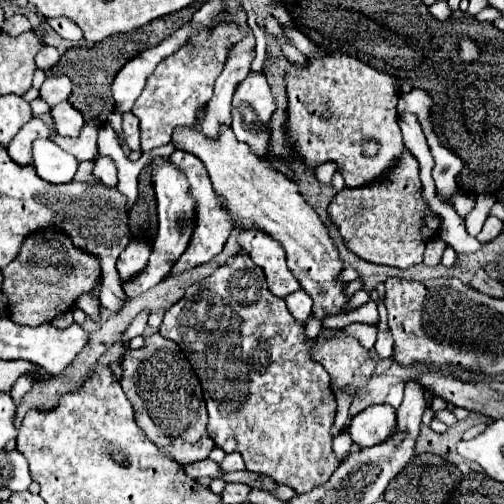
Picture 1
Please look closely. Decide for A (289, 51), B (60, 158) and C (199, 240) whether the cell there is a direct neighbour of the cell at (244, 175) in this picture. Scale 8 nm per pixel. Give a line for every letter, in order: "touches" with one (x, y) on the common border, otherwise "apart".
A: apart
B: apart
C: touches (210, 182)

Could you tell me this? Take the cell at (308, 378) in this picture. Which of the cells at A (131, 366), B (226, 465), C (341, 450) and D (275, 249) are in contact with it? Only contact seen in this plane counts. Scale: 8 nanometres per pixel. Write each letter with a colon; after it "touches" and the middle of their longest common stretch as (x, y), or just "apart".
A: touches (199, 382)
B: touches (241, 456)
C: touches (334, 451)
D: touches (264, 275)

